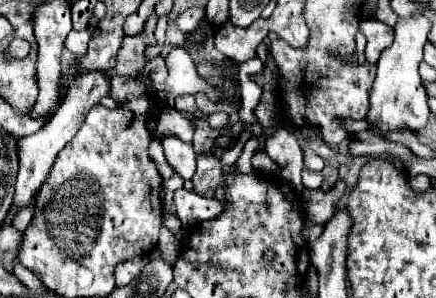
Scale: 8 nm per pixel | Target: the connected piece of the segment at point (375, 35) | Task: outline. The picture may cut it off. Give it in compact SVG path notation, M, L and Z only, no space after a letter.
M365 18L359 22L359 30L367 36L365 60L375 64L379 60L381 50L385 50L393 42L393 28L379 22L377 18Z

